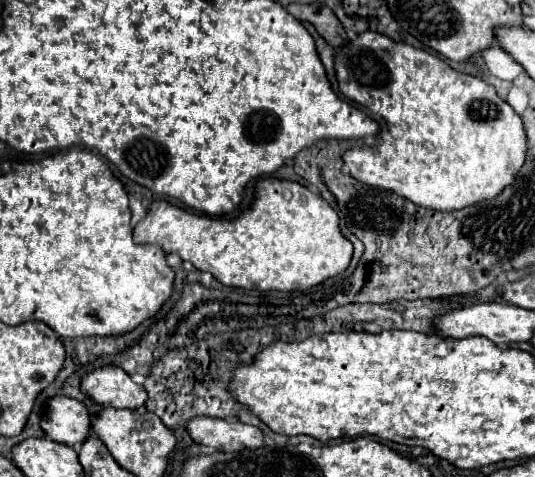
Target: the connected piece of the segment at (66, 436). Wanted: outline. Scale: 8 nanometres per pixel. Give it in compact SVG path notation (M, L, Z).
M56 395L48 399L40 427L52 441L76 449L90 433L90 415L84 403L66 395Z

